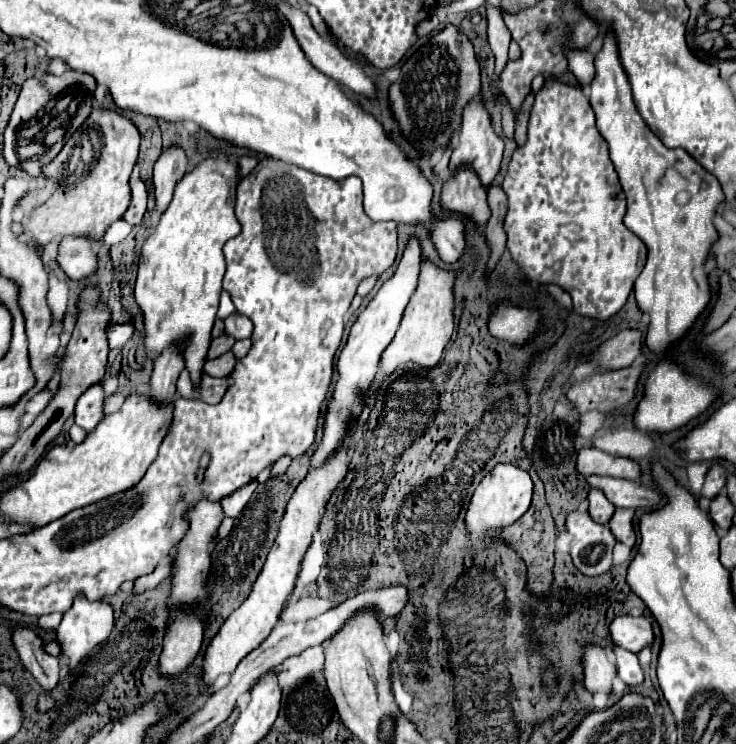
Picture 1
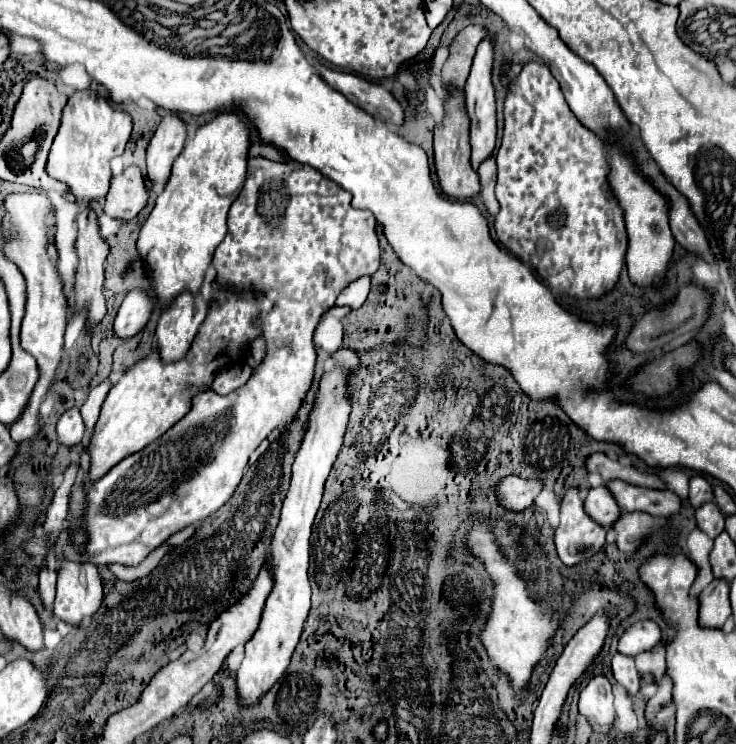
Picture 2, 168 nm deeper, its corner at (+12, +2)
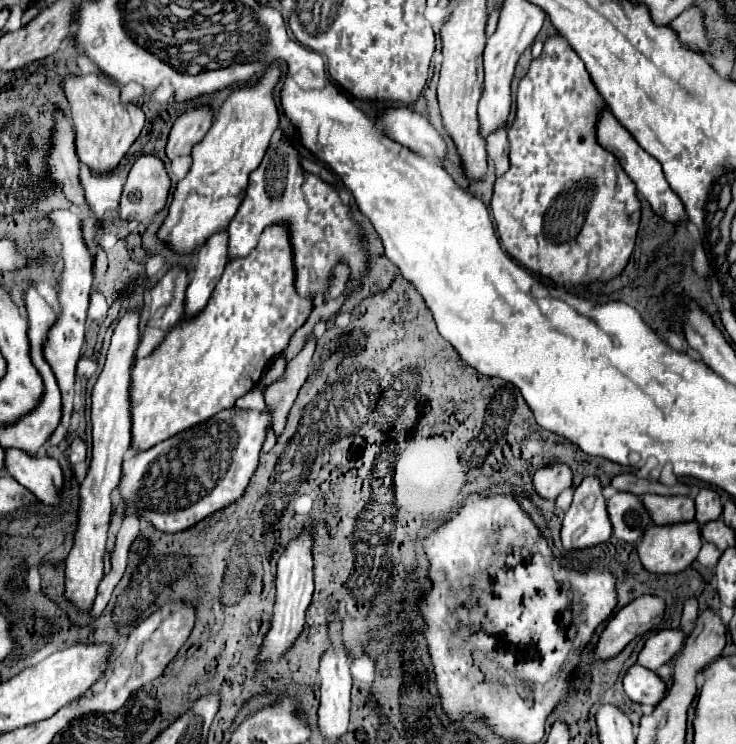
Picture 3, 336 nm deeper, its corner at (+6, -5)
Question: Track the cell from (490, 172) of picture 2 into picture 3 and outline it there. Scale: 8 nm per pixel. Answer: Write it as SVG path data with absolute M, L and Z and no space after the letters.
M502 128L500 132L488 136L486 140L486 150L488 150L488 158L496 170L496 178L502 176L502 172L506 172L508 166L508 138L506 138L506 128Z

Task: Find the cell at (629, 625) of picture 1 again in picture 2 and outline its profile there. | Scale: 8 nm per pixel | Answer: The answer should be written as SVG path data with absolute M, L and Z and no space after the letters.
M640 621L626 629L626 633L618 641L618 653L622 655L638 655L642 651L650 651L654 645L662 641L662 629L654 621Z

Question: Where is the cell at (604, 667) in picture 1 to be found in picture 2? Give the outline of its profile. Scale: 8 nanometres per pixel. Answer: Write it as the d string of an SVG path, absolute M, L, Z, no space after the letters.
M594 677L586 685L586 689L582 689L578 707L590 723L600 727L612 727L616 719L616 709L610 681L606 677Z

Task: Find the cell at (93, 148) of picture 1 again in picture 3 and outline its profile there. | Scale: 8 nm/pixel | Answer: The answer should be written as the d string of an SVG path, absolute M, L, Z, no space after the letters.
M100 74L68 76L64 80L64 92L70 102L78 160L88 166L92 174L100 176L112 172L134 144L134 140L140 136L144 128L144 112L134 104L122 104L120 88Z

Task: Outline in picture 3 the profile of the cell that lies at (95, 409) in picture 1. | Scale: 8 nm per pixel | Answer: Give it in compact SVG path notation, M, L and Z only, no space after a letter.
M76 436L76 438L72 440L72 444L70 444L68 460L70 460L70 464L78 464L78 462L82 462L84 458L86 458L86 442L84 442L80 436Z

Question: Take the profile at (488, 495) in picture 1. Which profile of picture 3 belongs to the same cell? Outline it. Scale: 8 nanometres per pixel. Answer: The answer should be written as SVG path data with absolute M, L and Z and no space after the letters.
M566 464L540 468L534 474L534 490L544 500L554 500L562 490L572 486L572 472Z

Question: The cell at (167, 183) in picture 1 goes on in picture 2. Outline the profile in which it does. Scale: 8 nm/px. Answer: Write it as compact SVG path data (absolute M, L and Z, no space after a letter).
M178 113L164 115L158 125L146 153L148 177L158 183L170 177L170 167L174 159L180 155L186 141L186 123L178 117Z

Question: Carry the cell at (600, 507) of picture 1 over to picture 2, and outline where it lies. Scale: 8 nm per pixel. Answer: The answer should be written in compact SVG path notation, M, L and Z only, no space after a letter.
M600 485L600 487L588 491L584 509L602 527L612 527L618 521L618 517L622 515L622 509L618 507L614 495L610 493L610 489L606 485Z

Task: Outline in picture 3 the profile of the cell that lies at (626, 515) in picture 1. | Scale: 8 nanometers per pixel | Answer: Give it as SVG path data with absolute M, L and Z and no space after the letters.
M684 522L670 526L650 526L644 532L642 540L636 544L636 552L646 570L656 574L668 574L668 572L684 570L698 556L700 546L702 546L700 526L696 522Z

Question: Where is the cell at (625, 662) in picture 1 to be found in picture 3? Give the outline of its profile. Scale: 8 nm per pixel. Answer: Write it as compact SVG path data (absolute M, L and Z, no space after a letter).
M640 664L630 666L622 682L624 682L626 696L638 704L656 706L666 692L666 682L662 682L652 670L642 668Z

